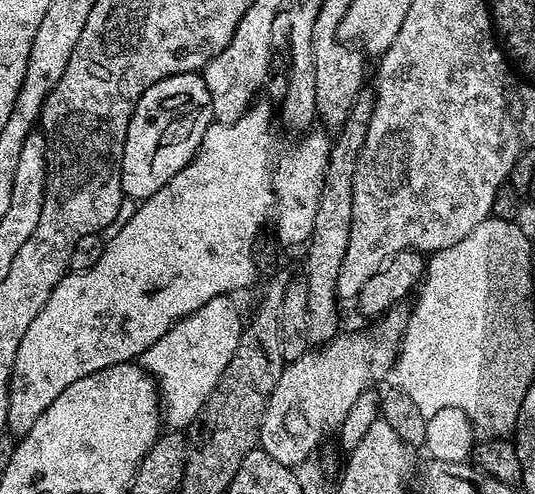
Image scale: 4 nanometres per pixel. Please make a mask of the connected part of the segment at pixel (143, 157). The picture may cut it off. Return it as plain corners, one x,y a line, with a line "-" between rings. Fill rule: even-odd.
186,72
161,78
161,82
153,82
153,86
141,94
133,110
133,118
129,118
129,134
125,134
123,157
119,163
124,197
128,201
142,202
157,194
157,190
161,190
161,186
165,186
173,174
180,172
194,158
214,118
209,86
205,86
199,72

